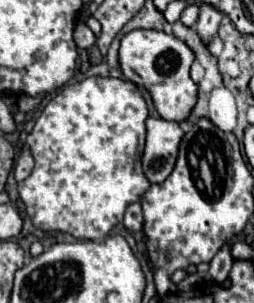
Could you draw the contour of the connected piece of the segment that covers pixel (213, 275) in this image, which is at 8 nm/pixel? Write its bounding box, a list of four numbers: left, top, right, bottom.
[206,242,232,282]

